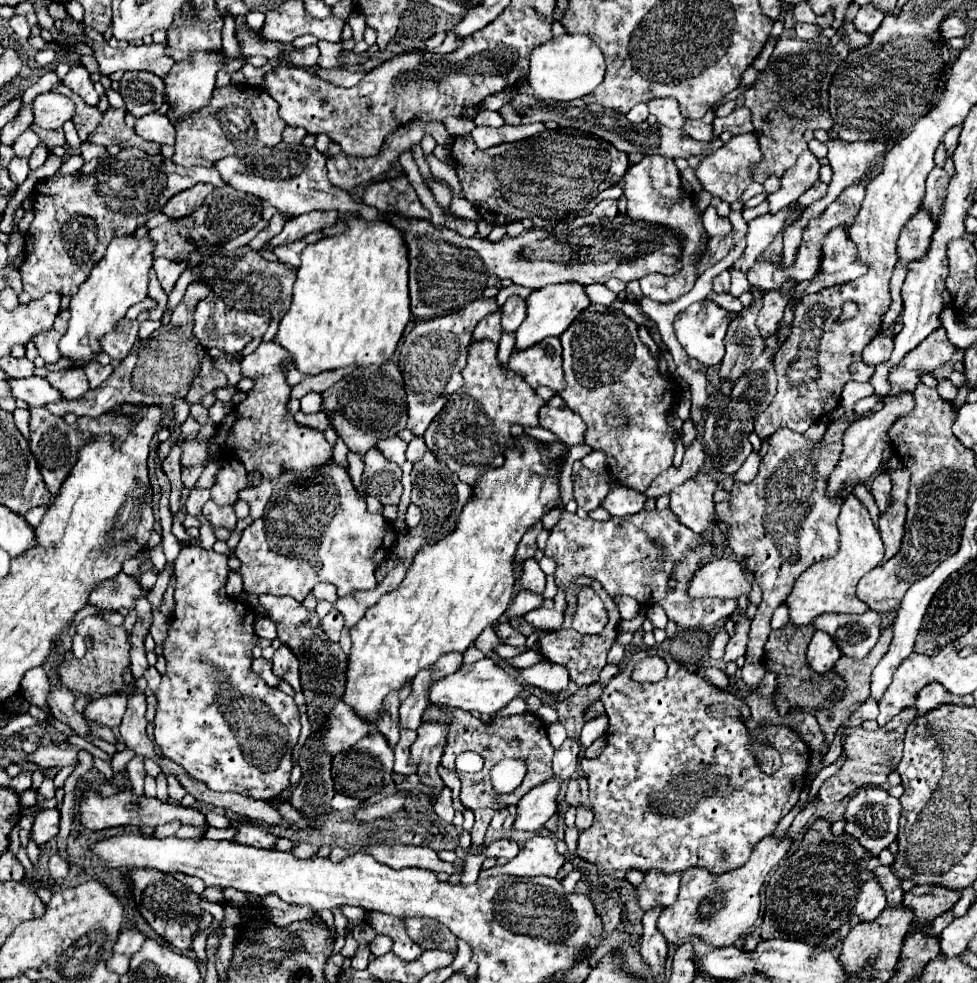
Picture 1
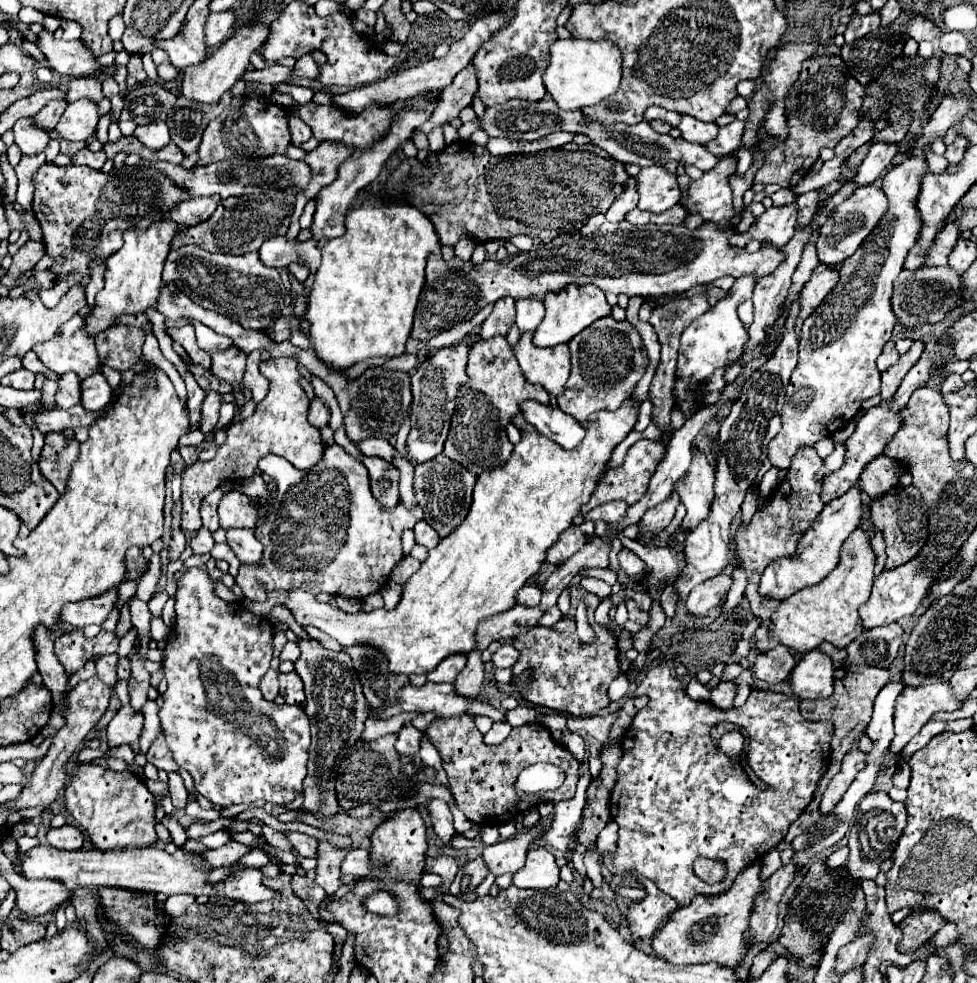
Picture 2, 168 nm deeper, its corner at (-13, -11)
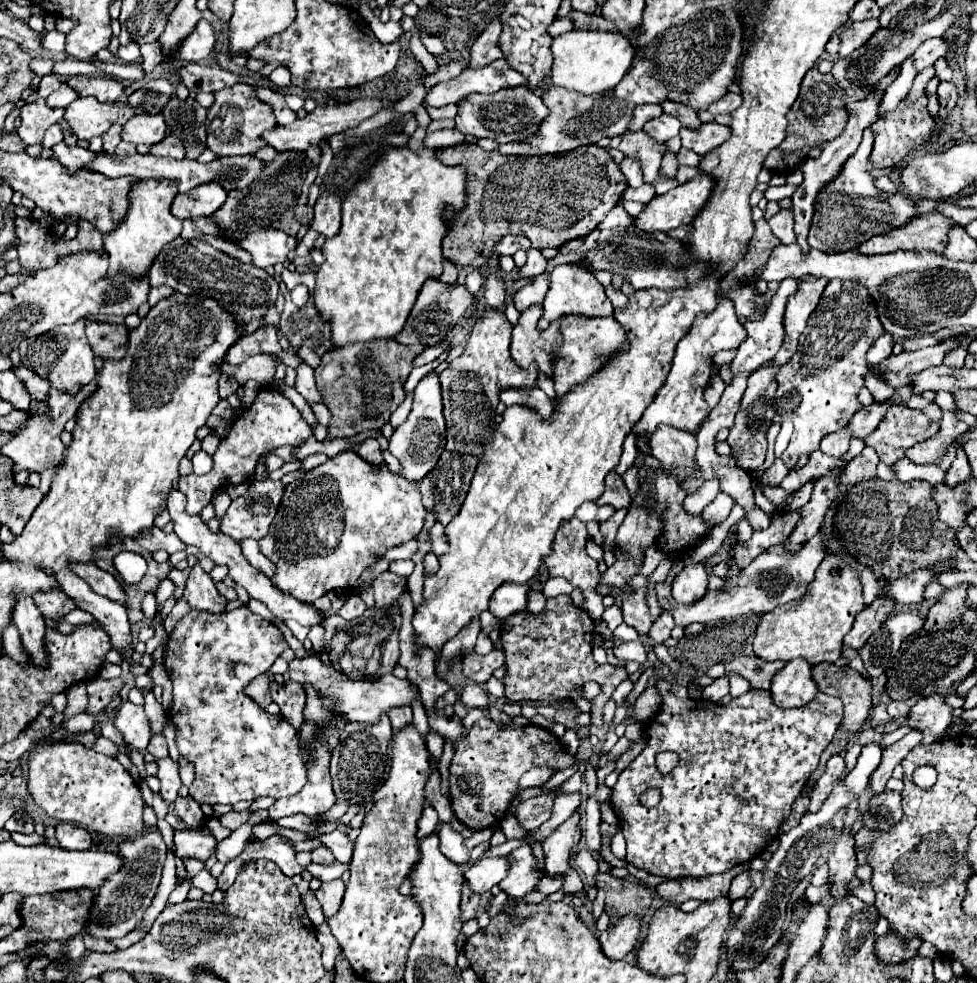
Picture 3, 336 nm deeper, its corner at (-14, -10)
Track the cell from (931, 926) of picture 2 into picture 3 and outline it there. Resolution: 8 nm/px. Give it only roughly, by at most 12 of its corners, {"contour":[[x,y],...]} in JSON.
{"contour":[[890,932],[876,940],[876,954],[886,964],[916,956],[922,940]]}

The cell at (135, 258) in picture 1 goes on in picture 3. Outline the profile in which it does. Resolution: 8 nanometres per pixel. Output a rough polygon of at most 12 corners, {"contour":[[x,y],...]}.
{"contour":[[140,180],[104,236],[110,276],[144,278],[180,236],[170,180]]}

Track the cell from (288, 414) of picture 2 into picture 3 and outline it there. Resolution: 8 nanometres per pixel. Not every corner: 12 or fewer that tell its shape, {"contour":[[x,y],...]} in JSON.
{"contour":[[272,386],[234,420],[212,470],[180,476],[186,512],[240,484],[264,452],[298,450],[312,426]]}

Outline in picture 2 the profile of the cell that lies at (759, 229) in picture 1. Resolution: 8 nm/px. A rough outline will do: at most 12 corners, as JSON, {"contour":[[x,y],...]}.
{"contour":[[753,275],[683,331],[675,407],[699,411],[697,387],[741,357],[749,333],[737,307]]}

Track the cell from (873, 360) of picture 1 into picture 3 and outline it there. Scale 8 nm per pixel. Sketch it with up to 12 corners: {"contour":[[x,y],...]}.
{"contour":[[882,334],[868,350],[868,364],[892,356],[894,338]]}

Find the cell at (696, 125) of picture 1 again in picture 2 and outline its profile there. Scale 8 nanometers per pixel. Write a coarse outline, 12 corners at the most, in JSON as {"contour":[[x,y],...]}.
{"contour":[[681,115],[685,141],[705,145],[717,137],[715,123]]}

